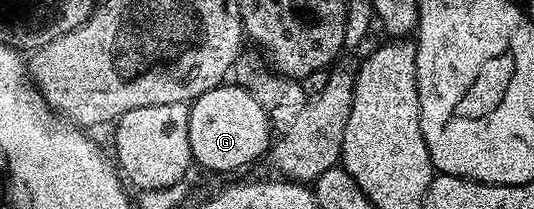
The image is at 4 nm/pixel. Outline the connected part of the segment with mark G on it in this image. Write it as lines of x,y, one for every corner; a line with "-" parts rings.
226,83
196,97
189,105
188,135
194,162
213,173
233,173
256,157
264,158
271,148
271,124
263,107
241,85

